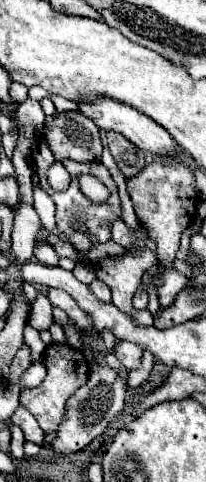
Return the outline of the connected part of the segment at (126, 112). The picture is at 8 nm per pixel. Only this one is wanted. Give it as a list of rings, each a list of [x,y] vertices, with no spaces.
[[[51,96],[51,100],[53,100],[57,112],[81,110],[81,112],[83,112],[85,116],[89,116],[101,130],[105,130],[105,132],[107,132],[107,130],[119,132],[119,134],[123,134],[127,140],[131,140],[137,148],[141,148],[141,150],[145,150],[145,152],[151,152],[151,154],[173,154],[173,152],[177,150],[175,140],[171,140],[169,132],[167,132],[163,126],[159,126],[155,120],[147,118],[147,116],[141,114],[139,110],[135,110],[135,108],[131,108],[129,104],[123,104],[123,102],[115,100],[115,98],[97,96],[97,98],[91,100],[91,102],[87,102],[87,100],[77,102],[79,108],[77,108],[77,104],[75,104],[73,100],[67,100],[67,98],[61,98],[61,96]]]

